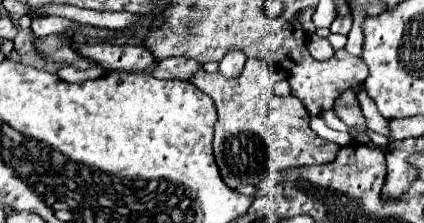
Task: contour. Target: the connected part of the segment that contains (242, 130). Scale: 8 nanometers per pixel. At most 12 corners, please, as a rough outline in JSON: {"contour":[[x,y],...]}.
{"contour":[[197,71],[215,101],[213,151],[231,189],[331,163],[281,73]]}

